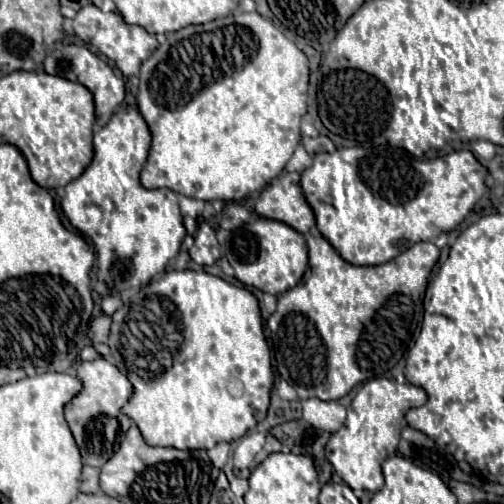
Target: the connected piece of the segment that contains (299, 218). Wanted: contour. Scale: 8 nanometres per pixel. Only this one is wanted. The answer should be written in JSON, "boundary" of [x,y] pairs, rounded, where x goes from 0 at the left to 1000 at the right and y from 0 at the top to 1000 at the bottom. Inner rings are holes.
{"boundary":[[[562,343],[558,355],[530,367],[506,399],[502,423],[518,435],[558,438],[593,462],[609,462],[625,446],[625,427],[593,367],[593,343]]]}

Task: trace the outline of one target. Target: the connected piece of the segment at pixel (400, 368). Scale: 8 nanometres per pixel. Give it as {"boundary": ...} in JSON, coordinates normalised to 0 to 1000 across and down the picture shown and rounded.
{"boundary":[[[804,714],[762,740],[754,752],[736,752],[720,760],[704,784],[696,808],[688,812],[688,831],[681,847],[657,863],[645,903],[661,923],[665,938],[692,962],[700,974],[752,974],[760,966],[756,923],[776,903],[776,891],[788,887],[796,851],[808,843],[804,819],[815,808],[835,808],[847,800],[847,780],[835,768],[812,764],[802,742]]]}

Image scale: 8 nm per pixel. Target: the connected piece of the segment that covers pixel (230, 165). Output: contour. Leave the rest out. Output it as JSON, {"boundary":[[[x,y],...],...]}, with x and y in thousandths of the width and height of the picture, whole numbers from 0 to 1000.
{"boundary":[[[462,22],[442,38],[427,38],[403,50],[379,50],[335,65],[327,85],[312,93],[312,101],[280,129],[276,141],[276,181],[272,181],[272,216],[284,228],[296,260],[300,260],[300,296],[296,315],[280,339],[280,367],[288,375],[339,375],[355,387],[395,395],[395,399],[482,399],[498,383],[522,375],[538,363],[562,335],[565,323],[581,312],[585,292],[597,280],[597,232],[609,224],[609,169],[613,169],[613,121],[593,93],[569,77],[534,38],[522,38],[514,26],[474,26]]]}

